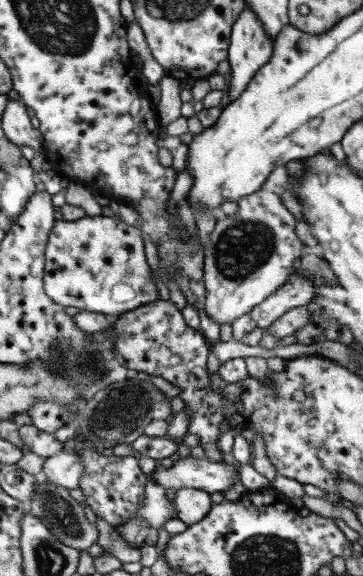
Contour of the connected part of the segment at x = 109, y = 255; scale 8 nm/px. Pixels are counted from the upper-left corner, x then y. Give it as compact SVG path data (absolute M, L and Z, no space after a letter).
M86 216L81 220L56 222L47 244L45 284L48 296L58 304L73 306L81 311L97 312L118 318L125 312L158 300L158 286L144 252L144 235L138 227L108 216Z

